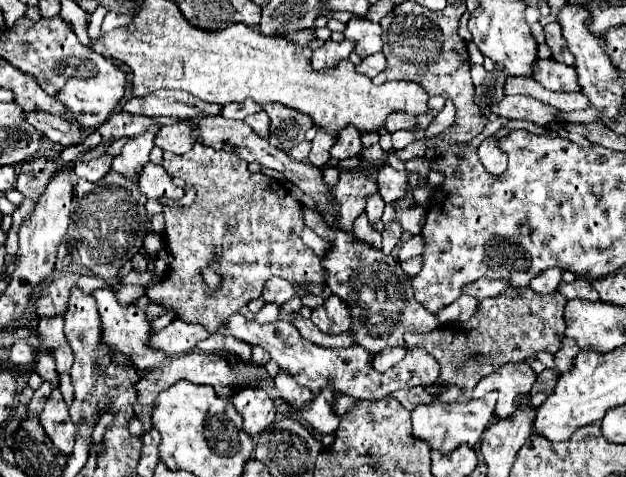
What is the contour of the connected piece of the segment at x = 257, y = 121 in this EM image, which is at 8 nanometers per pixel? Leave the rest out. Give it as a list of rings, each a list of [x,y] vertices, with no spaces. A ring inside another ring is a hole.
[[[258,111],[256,115],[248,115],[248,119],[244,119],[244,121],[252,127],[252,131],[256,131],[260,137],[268,139],[268,123],[270,123],[270,119],[268,119],[268,115],[264,111]]]

